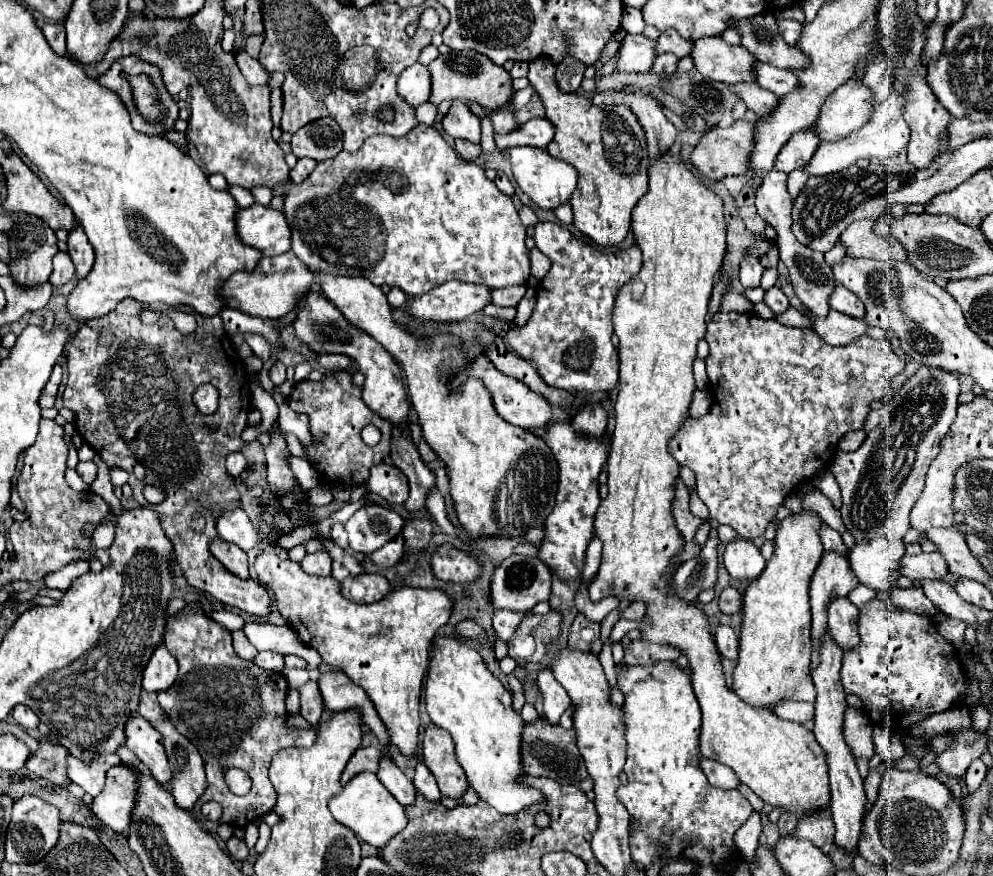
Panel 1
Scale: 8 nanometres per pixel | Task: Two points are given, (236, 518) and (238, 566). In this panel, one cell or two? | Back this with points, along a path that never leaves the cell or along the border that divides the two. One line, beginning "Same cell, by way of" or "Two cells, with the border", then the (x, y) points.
Two cells, with the border (216, 536), (221, 537), (221, 539), (224, 539), (225, 541), (229, 541), (229, 543), (238, 545), (243, 551), (246, 552)

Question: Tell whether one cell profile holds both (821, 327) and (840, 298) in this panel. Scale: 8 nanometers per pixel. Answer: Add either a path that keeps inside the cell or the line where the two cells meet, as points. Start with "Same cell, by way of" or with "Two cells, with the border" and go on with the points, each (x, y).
Two cells, with the border (830, 309), (839, 311), (839, 313), (844, 313), (849, 317), (853, 317), (853, 319), (864, 320)

